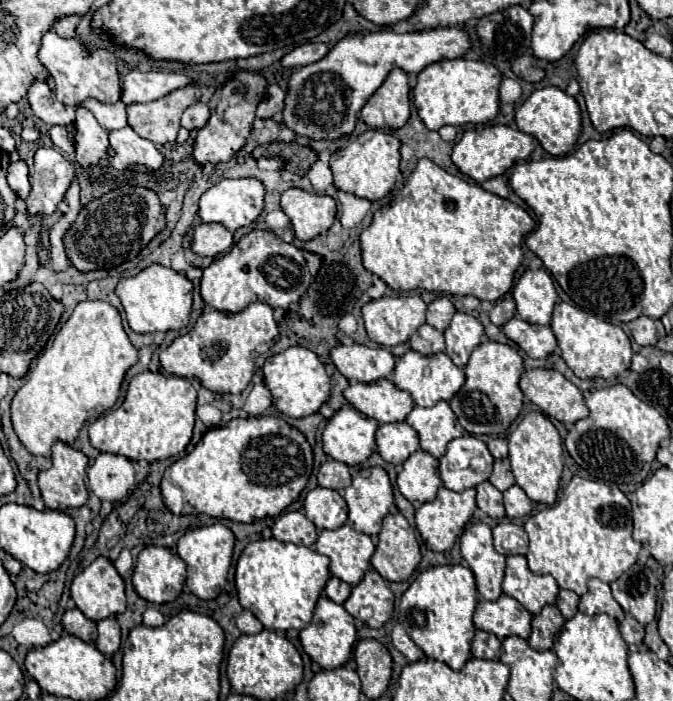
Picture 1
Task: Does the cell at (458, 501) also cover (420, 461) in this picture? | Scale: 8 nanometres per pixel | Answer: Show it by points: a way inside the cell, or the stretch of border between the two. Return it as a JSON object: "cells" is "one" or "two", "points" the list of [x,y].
{"cells":"two","points":[[417,506],[435,500],[435,498],[437,497],[437,492],[439,491],[439,488],[442,485]]}

